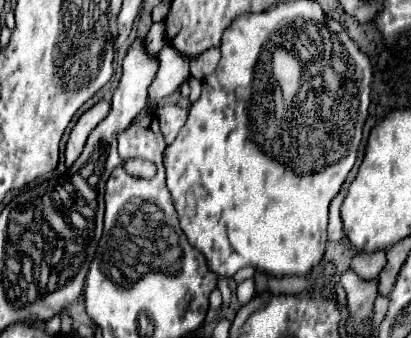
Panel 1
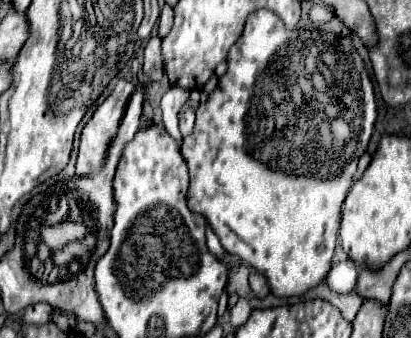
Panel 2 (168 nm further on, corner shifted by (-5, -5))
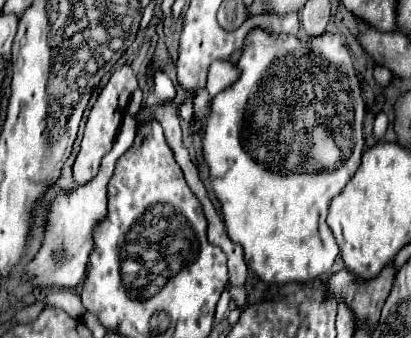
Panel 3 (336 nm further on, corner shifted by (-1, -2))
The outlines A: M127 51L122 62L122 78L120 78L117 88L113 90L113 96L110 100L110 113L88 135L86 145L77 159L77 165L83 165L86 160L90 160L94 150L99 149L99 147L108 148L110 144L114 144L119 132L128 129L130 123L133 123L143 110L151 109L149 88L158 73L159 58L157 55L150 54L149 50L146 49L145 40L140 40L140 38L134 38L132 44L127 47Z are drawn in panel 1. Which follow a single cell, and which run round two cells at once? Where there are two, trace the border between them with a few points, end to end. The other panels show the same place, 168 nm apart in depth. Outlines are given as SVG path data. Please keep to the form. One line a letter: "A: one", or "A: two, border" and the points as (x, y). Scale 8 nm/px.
A: one

